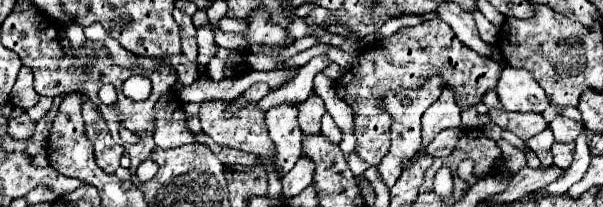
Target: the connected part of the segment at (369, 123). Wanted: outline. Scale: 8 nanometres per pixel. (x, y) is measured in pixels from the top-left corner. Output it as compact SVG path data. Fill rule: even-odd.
M440 18L424 20L414 28L402 28L390 38L374 42L368 50L364 50L358 58L358 66L350 68L342 78L336 80L336 94L344 102L348 102L354 110L354 130L356 130L356 150L360 158L378 166L390 148L390 124L392 116L388 116L382 108L384 94L394 92L396 88L414 88L432 72L440 72L446 86L454 88L456 100L460 100L460 108L474 106L482 100L482 96L496 86L500 78L500 64L488 56L480 56L466 44L462 44L454 30L444 24Z

